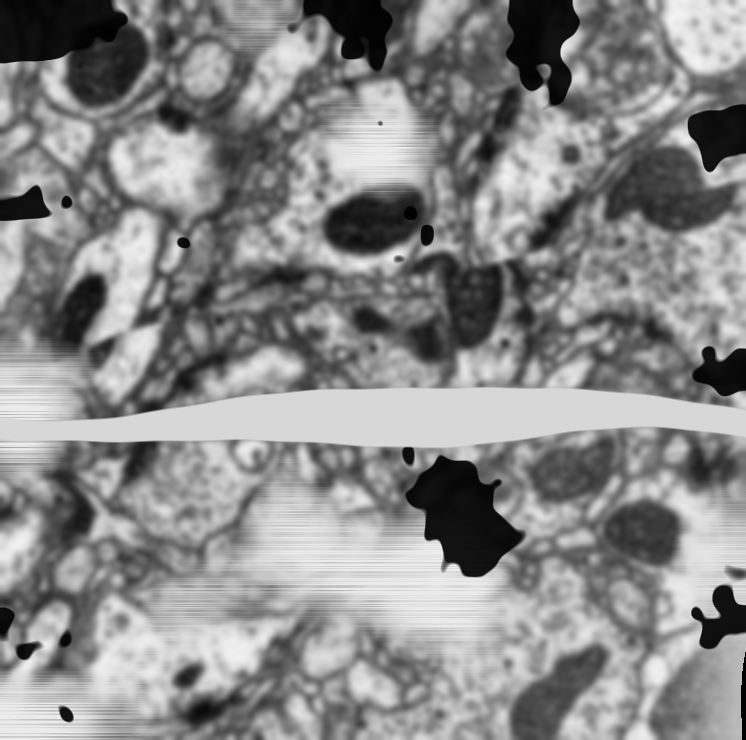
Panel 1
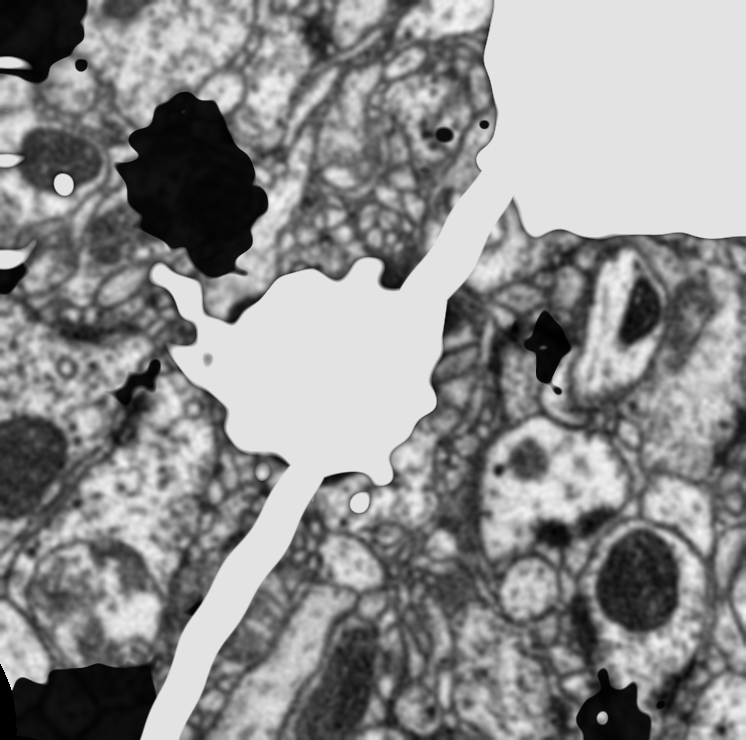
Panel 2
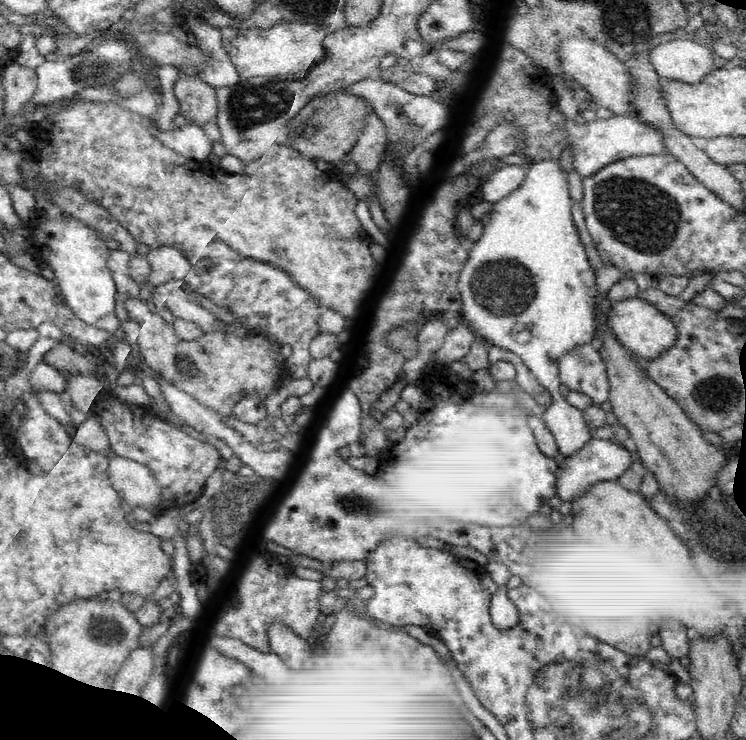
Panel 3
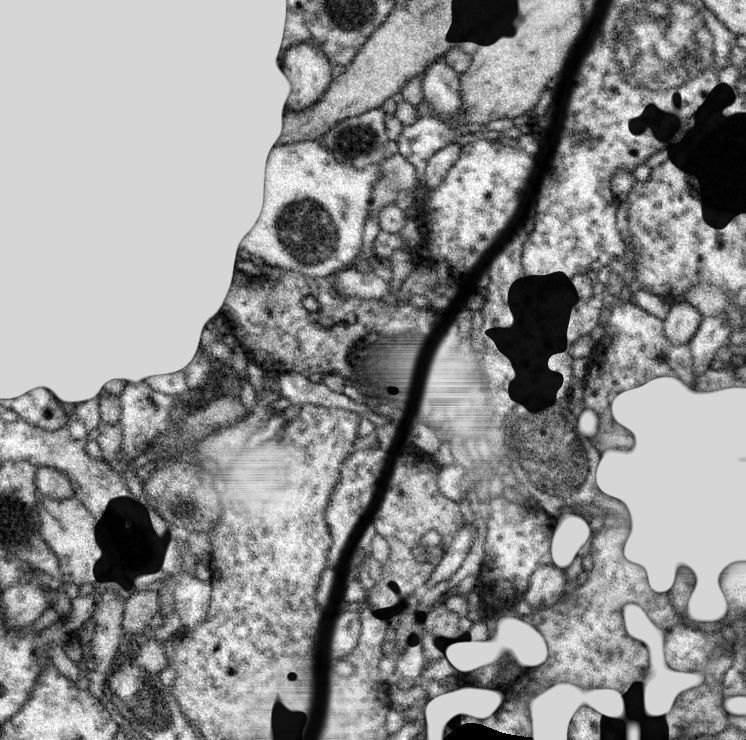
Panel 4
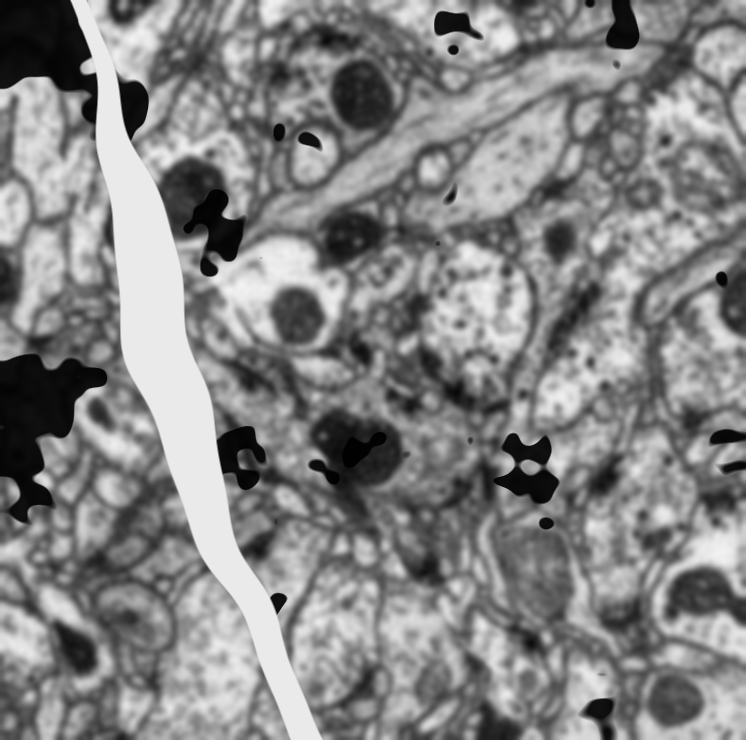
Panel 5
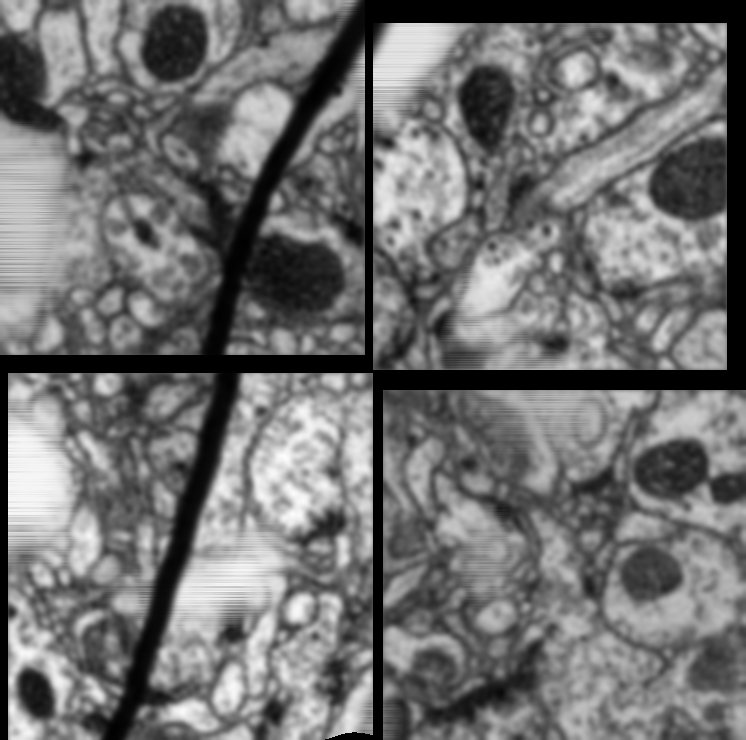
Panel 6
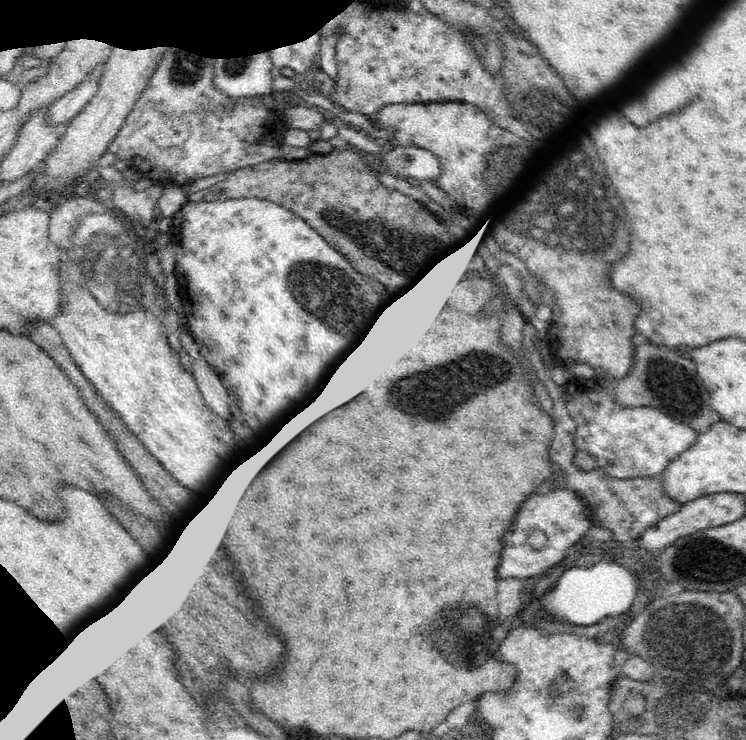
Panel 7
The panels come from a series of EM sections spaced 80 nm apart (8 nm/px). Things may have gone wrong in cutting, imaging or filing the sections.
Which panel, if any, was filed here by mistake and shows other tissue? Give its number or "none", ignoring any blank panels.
7

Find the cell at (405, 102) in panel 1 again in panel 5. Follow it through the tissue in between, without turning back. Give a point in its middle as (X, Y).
(432, 169)

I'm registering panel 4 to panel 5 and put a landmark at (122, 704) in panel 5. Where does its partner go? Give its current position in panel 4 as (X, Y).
(181, 594)

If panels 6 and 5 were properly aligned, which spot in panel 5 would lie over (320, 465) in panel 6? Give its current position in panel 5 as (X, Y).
(356, 627)

